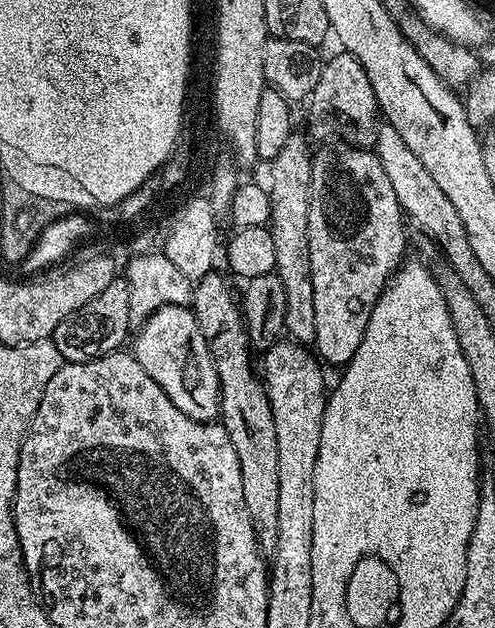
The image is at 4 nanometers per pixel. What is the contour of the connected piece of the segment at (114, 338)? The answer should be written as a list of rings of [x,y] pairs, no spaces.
[[[117,278],[97,294],[81,310],[69,314],[57,326],[57,330],[51,335],[51,341],[55,343],[56,353],[66,363],[76,364],[85,362],[93,358],[101,358],[110,352],[118,352],[124,347],[123,339],[127,336],[127,331],[132,327],[129,322],[129,290],[127,289],[126,279]]]

